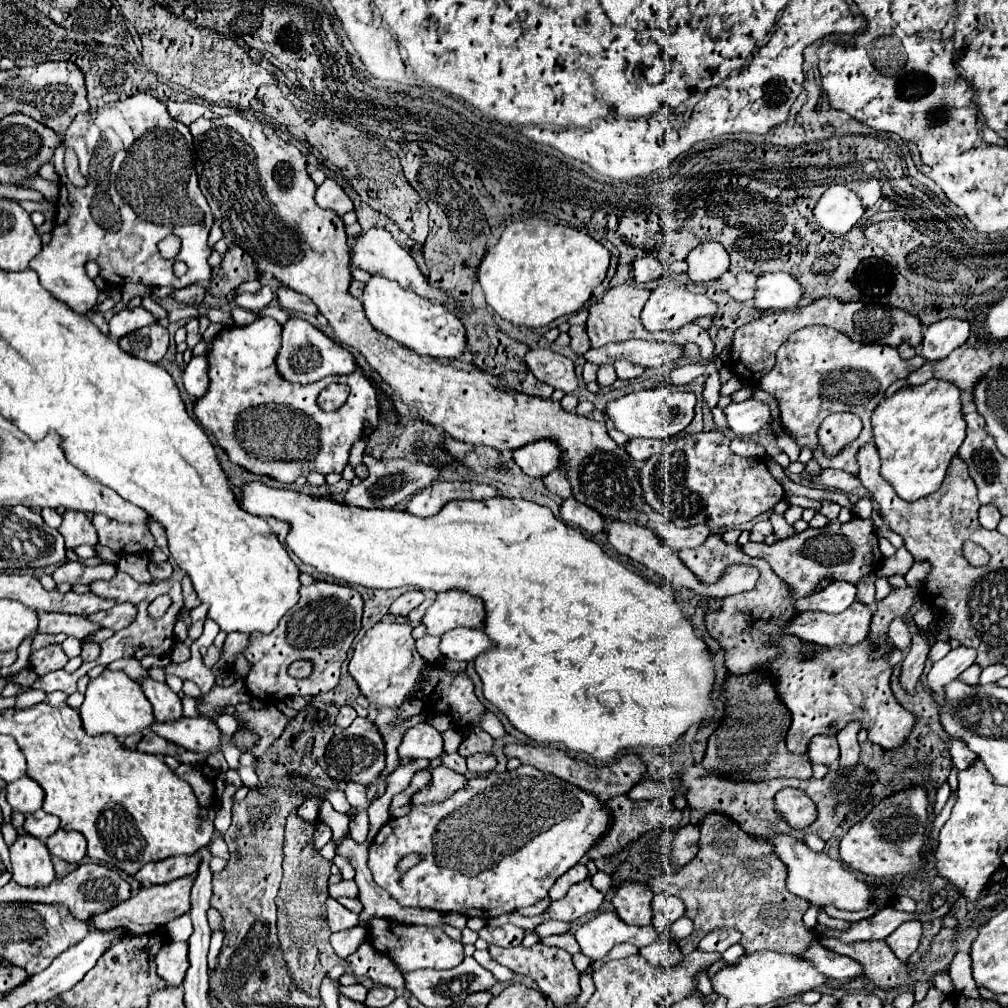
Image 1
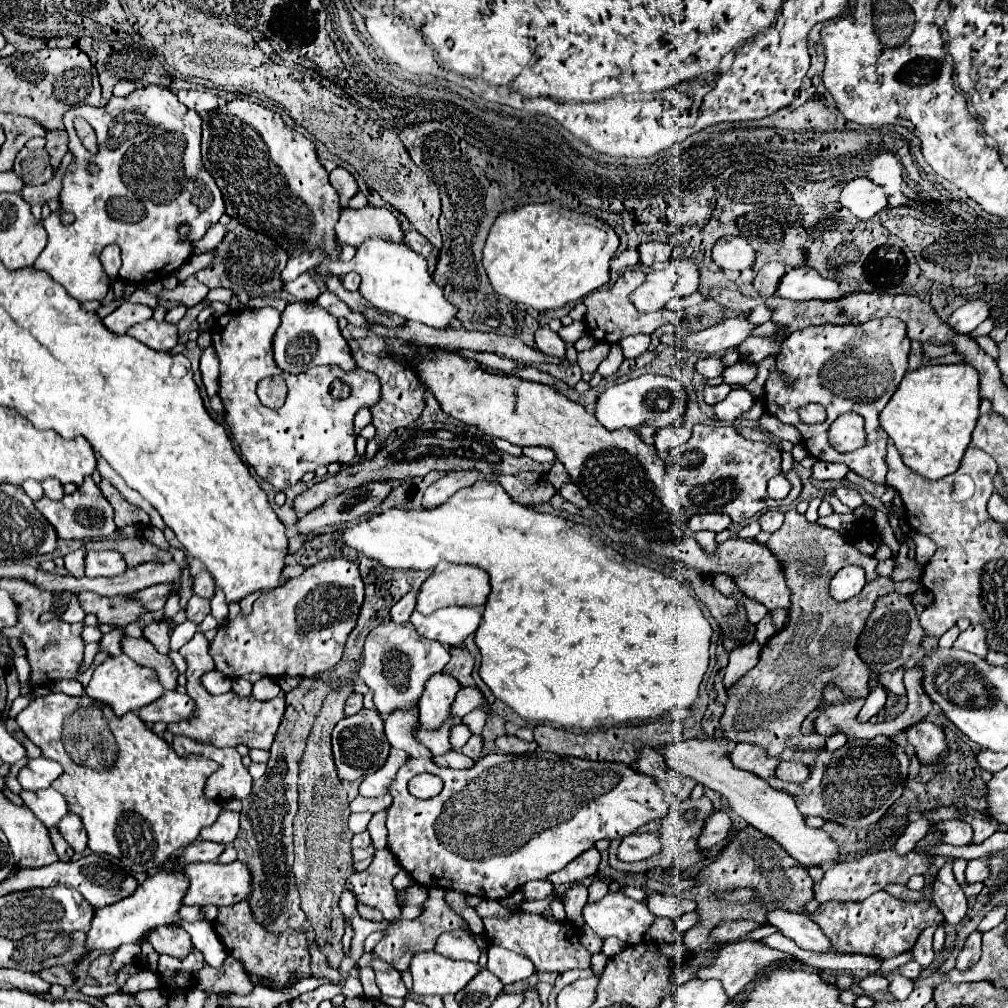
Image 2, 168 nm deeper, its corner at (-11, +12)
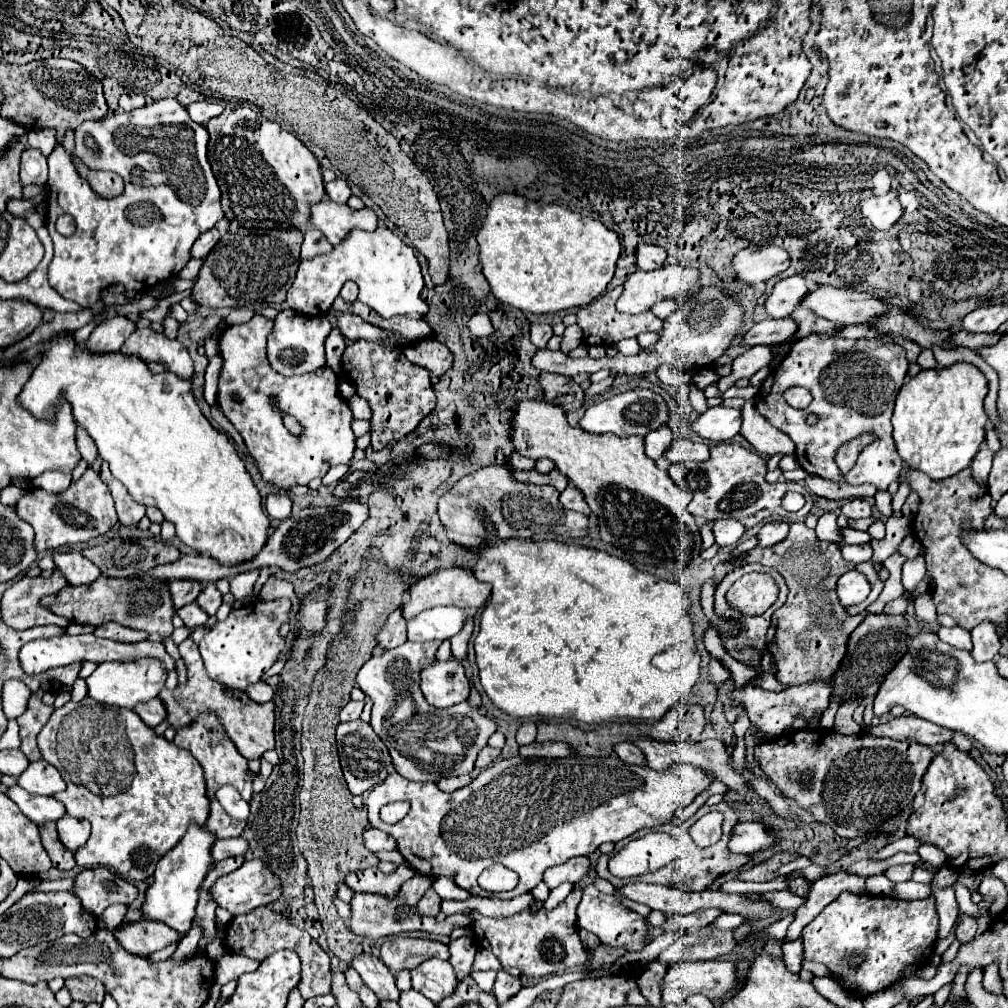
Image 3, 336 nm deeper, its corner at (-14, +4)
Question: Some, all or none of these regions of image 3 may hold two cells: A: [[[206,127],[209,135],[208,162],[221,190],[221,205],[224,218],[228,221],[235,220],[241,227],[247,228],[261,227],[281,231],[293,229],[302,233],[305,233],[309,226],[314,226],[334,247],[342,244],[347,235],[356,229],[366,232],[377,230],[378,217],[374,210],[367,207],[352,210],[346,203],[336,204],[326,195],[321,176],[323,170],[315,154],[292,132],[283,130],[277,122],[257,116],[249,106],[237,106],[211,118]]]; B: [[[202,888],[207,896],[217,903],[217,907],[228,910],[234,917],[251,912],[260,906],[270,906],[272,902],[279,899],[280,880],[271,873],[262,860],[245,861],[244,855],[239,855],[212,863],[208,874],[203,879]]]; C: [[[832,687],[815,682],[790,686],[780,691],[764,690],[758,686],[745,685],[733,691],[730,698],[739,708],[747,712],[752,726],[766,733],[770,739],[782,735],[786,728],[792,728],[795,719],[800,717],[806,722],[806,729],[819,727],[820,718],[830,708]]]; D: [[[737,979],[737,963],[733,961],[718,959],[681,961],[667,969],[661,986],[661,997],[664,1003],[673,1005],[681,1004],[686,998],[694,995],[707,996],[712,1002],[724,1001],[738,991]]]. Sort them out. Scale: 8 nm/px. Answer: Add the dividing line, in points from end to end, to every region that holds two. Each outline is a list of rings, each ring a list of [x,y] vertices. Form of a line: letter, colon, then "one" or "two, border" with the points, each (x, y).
A: two, border (326, 195), (310, 207), (309, 225)
B: two, border (245, 861), (232, 871), (219, 876), (206, 890)
C: one
D: one

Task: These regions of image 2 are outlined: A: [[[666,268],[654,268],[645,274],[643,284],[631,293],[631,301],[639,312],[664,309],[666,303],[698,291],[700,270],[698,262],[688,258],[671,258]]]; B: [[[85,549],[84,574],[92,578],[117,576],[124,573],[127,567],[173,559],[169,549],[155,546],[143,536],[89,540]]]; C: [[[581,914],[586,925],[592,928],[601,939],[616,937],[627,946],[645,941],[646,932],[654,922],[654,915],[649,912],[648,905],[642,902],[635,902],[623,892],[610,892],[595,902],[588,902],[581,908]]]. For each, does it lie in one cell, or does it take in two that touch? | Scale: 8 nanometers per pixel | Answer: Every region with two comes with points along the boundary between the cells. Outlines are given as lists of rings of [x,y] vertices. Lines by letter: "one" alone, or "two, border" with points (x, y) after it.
A: one
B: two, border (86, 550), (115, 550), (127, 566)
C: one

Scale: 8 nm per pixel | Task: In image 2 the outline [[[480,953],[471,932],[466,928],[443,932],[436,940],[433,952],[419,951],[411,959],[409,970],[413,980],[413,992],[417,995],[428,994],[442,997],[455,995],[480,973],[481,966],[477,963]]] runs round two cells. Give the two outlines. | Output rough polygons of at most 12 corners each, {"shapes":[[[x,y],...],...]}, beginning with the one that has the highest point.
{"shapes":[[[466,928],[443,932],[434,951],[477,963],[481,956]],[[419,951],[409,970],[417,995],[455,995],[481,969]]]}

